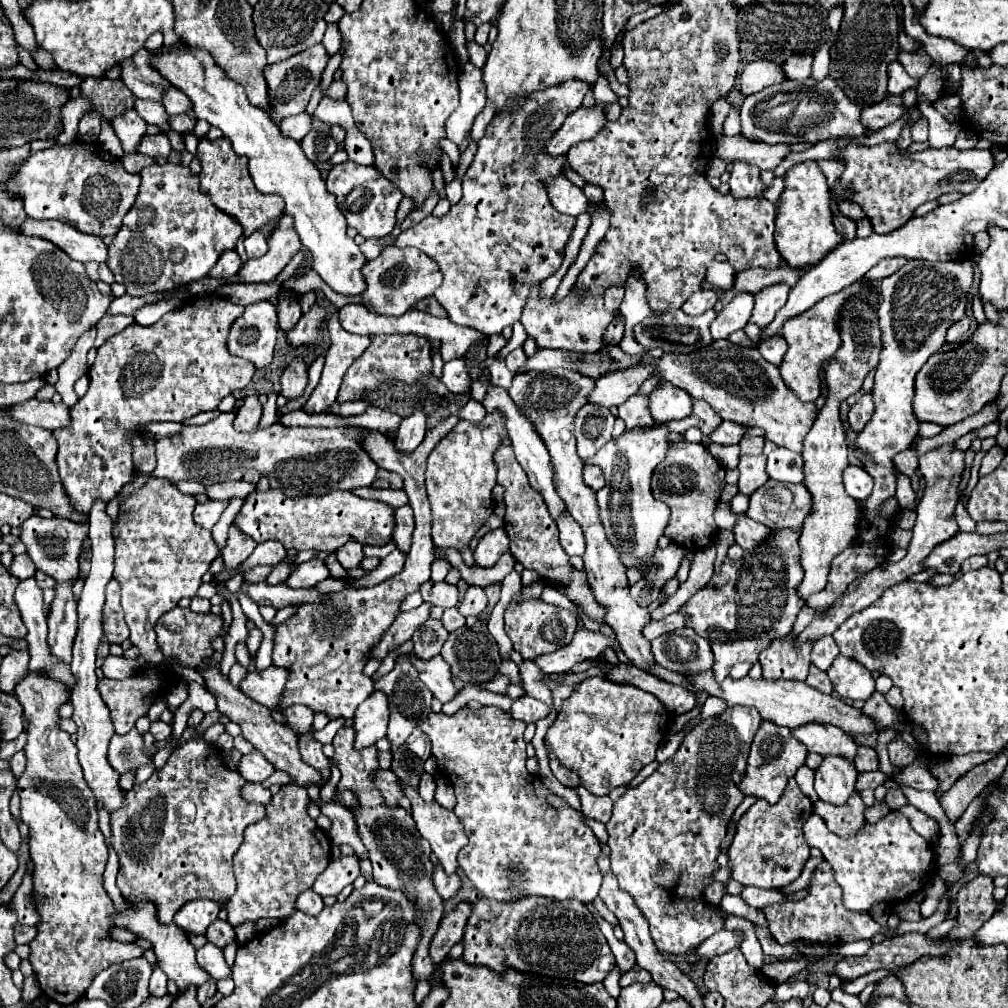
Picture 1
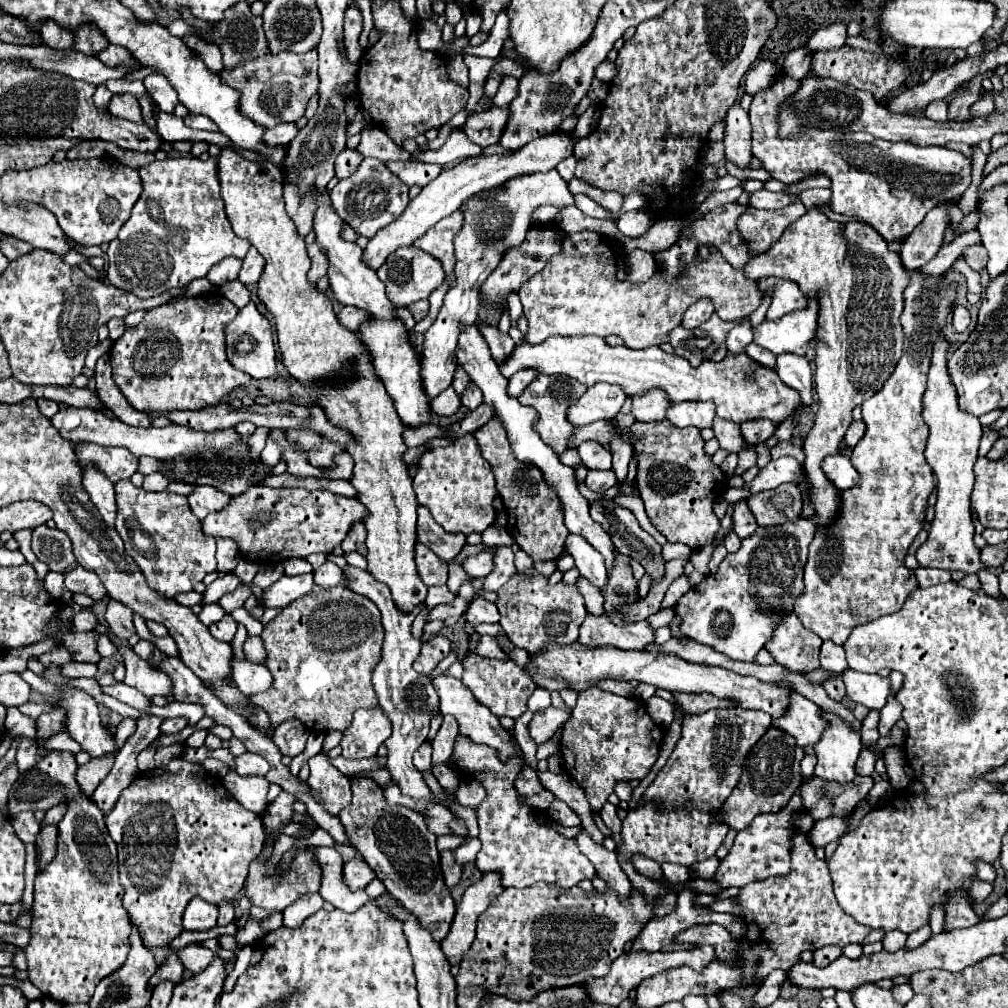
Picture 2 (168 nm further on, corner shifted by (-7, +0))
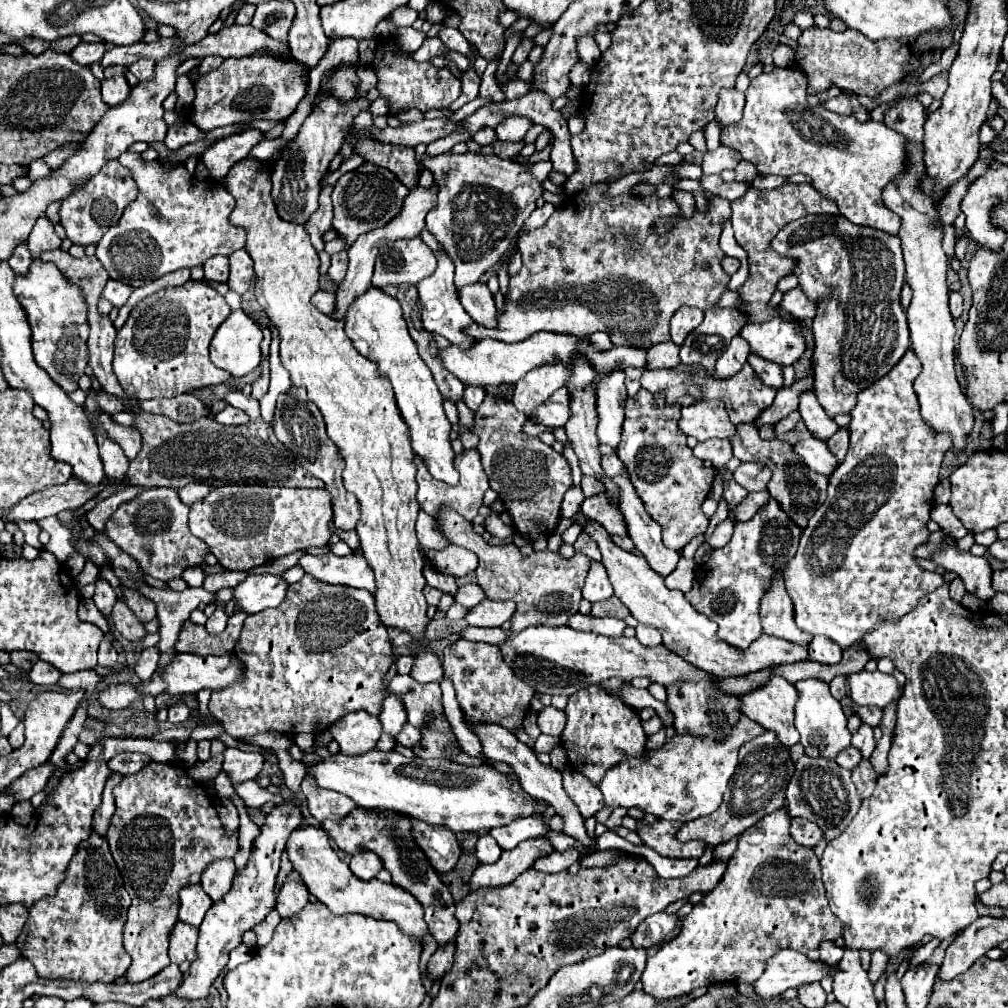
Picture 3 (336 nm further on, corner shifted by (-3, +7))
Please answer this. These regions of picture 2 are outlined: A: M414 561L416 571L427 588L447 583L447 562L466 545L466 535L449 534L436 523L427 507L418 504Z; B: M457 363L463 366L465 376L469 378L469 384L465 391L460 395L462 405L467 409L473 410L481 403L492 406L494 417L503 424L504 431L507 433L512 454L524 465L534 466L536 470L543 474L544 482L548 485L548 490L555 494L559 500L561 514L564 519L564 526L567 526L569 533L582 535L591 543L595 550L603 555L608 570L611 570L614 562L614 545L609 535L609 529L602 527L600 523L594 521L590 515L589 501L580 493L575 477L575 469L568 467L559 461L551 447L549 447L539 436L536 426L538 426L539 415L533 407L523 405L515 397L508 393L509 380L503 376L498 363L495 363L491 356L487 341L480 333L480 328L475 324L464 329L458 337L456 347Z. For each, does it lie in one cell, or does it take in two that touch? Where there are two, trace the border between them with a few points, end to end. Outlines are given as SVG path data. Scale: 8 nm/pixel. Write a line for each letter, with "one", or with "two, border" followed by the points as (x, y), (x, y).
A: two, border (416, 540), (420, 540), (446, 562)
B: two, border (469, 380), (481, 391), (483, 402)

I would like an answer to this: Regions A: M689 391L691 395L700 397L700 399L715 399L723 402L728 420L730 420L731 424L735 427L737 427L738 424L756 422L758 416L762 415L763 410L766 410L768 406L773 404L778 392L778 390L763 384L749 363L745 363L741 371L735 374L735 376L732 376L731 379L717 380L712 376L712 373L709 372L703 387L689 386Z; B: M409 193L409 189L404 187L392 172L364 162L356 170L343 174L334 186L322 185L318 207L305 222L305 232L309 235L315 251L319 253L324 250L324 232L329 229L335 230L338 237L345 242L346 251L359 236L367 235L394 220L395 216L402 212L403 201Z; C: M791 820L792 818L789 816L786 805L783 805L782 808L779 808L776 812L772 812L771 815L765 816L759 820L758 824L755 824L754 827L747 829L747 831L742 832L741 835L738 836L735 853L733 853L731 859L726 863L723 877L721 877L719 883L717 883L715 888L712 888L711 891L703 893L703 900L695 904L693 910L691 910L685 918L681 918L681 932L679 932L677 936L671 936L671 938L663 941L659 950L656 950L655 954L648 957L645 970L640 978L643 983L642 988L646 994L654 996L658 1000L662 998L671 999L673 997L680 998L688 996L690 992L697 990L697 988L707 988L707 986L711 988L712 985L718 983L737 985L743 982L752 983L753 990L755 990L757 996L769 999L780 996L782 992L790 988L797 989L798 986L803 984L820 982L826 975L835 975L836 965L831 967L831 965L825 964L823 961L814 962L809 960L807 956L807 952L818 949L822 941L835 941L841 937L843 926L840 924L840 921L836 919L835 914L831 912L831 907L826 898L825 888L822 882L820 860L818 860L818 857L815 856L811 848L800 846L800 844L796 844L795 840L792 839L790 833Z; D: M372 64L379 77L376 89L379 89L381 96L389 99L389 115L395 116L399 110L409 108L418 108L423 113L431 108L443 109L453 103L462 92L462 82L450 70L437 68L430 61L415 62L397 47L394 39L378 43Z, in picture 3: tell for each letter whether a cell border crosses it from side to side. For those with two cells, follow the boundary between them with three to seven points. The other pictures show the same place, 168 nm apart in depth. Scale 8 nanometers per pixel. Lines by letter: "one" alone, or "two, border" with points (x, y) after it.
A: one
B: two, border (334, 186), (331, 192), (332, 228)
C: two, border (806, 955), (792, 948), (780, 949), (763, 964), (762, 972), (751, 982)
D: one

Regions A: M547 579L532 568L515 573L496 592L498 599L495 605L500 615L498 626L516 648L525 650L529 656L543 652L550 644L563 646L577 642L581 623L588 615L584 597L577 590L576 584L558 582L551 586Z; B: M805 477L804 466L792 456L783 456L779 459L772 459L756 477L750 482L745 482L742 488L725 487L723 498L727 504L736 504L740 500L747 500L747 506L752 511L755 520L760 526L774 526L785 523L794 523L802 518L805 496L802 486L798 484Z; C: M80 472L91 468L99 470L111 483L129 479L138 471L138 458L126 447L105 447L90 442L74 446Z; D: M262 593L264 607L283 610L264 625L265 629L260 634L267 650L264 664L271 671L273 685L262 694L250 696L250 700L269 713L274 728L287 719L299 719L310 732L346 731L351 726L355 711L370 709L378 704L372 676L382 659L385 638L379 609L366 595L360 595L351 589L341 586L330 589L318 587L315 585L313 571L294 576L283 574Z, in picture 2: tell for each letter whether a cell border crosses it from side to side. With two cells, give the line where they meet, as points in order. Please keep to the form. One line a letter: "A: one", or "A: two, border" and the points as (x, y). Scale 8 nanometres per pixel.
A: one
B: two, border (797, 483), (795, 481), (782, 482), (773, 488), (766, 488), (752, 493), (745, 499)
C: one
D: two, border (314, 584), (309, 593), (297, 598), (283, 608)

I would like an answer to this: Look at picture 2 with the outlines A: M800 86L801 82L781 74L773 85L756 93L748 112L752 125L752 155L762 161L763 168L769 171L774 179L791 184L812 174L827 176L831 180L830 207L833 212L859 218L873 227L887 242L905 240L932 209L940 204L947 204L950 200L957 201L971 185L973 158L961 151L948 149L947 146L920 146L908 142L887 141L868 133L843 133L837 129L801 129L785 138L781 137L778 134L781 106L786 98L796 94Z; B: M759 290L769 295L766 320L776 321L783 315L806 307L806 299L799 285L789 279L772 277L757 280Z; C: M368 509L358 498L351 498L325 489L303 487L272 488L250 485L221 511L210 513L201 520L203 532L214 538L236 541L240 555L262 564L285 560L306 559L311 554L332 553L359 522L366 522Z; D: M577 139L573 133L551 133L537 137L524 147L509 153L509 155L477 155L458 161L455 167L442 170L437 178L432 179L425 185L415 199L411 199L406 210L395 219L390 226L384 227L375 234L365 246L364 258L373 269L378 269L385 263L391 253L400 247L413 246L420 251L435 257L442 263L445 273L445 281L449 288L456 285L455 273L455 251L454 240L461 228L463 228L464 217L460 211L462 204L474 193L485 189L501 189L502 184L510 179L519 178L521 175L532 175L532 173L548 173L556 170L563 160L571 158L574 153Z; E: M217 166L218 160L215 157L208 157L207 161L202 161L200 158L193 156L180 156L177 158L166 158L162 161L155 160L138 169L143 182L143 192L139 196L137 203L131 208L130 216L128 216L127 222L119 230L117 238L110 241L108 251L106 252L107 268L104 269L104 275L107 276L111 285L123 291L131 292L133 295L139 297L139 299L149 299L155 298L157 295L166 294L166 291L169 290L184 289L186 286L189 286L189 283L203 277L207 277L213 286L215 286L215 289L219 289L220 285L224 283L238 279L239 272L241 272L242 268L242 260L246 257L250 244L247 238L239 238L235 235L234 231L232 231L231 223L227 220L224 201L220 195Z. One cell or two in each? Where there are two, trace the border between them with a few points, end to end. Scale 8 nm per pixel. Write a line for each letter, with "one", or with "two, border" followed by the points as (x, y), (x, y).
A: one
B: one
C: one
D: two, border (459, 210), (455, 209), (447, 216), (440, 218), (420, 235), (412, 245)
E: two, border (241, 260), (234, 255), (226, 256), (219, 260), (206, 273), (206, 276)

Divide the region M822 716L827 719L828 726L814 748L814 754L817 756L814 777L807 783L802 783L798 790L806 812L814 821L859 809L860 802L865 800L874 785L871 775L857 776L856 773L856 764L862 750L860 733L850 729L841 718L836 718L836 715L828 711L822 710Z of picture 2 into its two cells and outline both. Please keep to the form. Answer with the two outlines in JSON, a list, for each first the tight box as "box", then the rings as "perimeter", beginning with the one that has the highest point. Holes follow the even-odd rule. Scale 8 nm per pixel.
[{"box":[814,710,862,786],"perimeter":[[[822,710],[822,716],[827,719],[828,726],[814,748],[814,754],[817,756],[814,776],[824,779],[824,782],[836,783],[838,786],[850,786],[851,783],[854,783],[854,779],[857,778],[856,764],[862,750],[860,733],[850,729],[841,718],[836,718],[836,715],[828,711]]]},{"box":[798,775,874,821],"perimeter":[[[871,775],[857,776],[850,786],[838,786],[836,783],[824,782],[824,779],[814,776],[807,783],[802,783],[798,792],[802,795],[806,812],[814,821],[819,821],[820,819],[826,819],[830,815],[850,813],[855,809],[859,809],[860,802],[865,800],[873,787],[873,781],[874,779]]]}]

